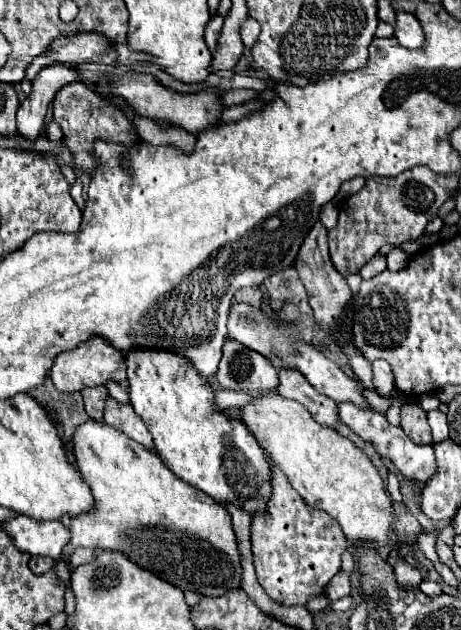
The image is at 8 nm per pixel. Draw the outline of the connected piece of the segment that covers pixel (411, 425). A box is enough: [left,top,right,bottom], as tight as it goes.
[402,404,432,444]

